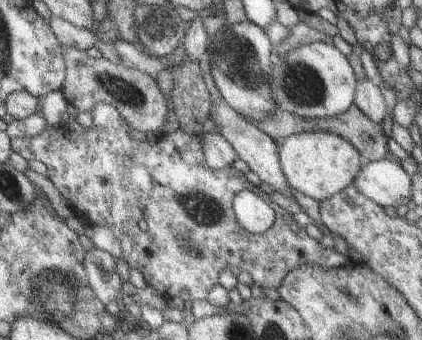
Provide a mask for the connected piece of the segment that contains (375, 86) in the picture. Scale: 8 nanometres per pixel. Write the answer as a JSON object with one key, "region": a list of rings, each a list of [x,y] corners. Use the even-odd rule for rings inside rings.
{"region":[[[363,77],[357,81],[355,89],[354,105],[371,120],[382,124],[387,115],[387,104],[381,94],[379,83],[376,79],[366,79]]]}

